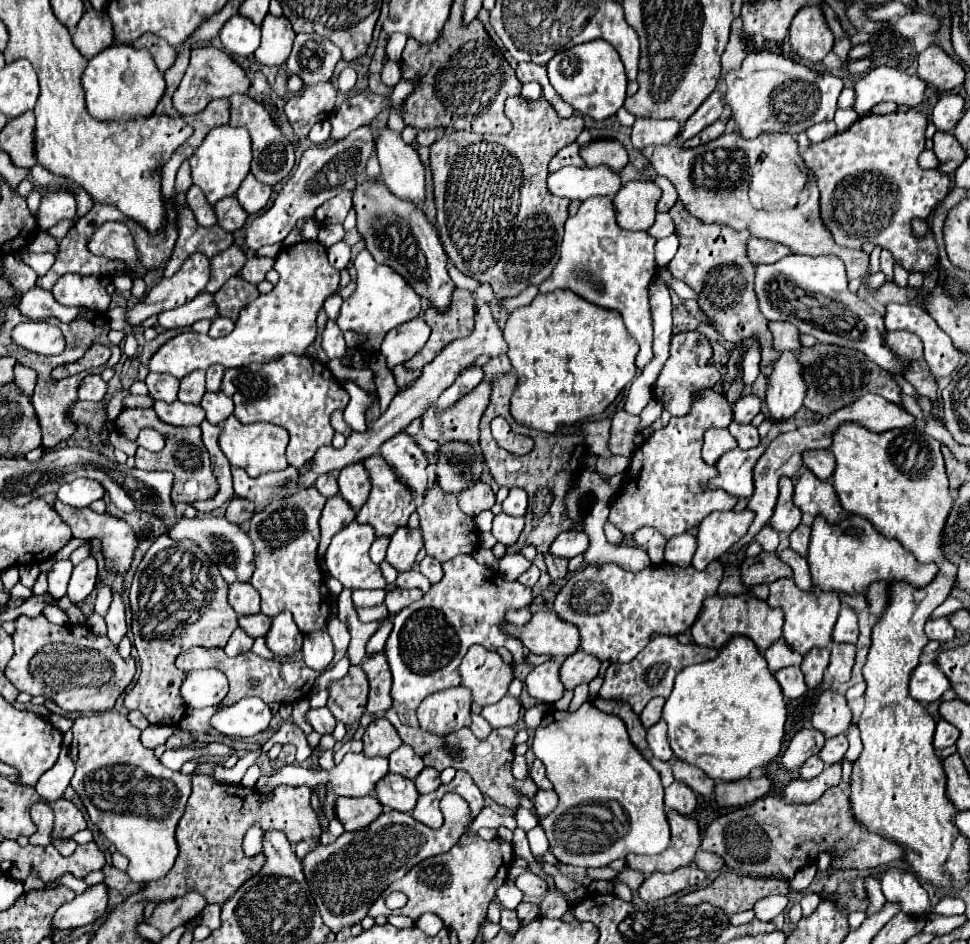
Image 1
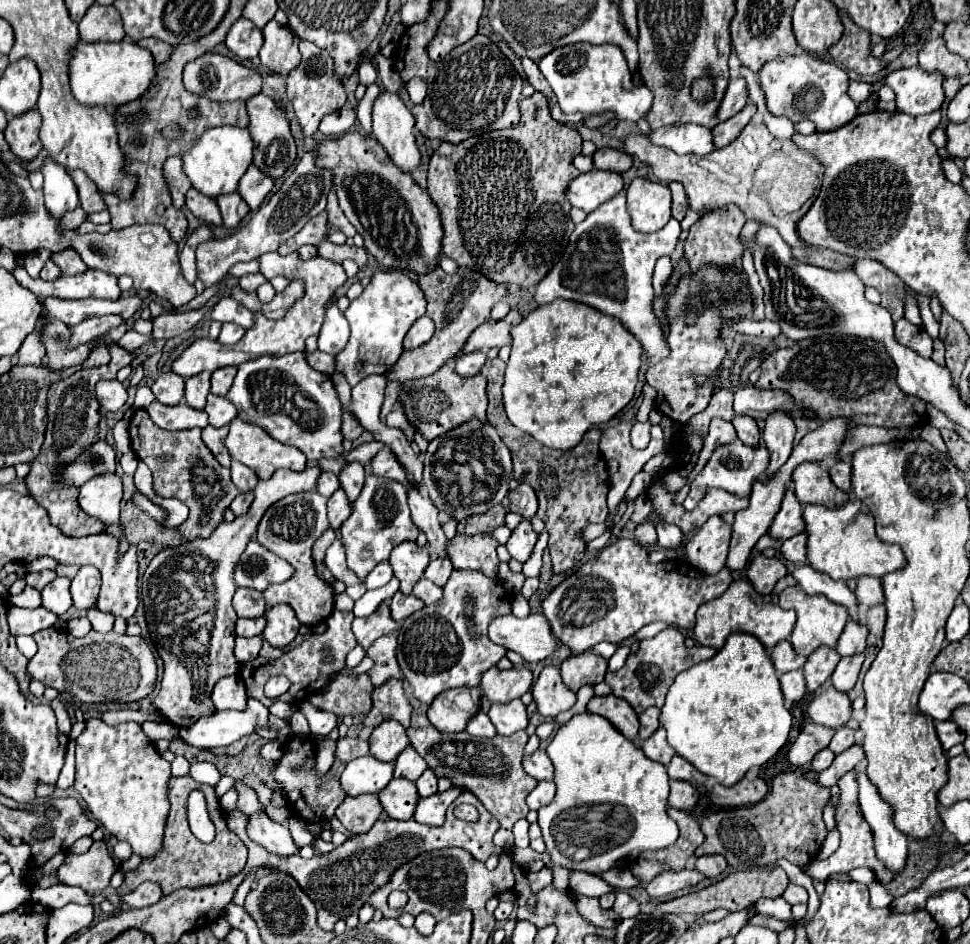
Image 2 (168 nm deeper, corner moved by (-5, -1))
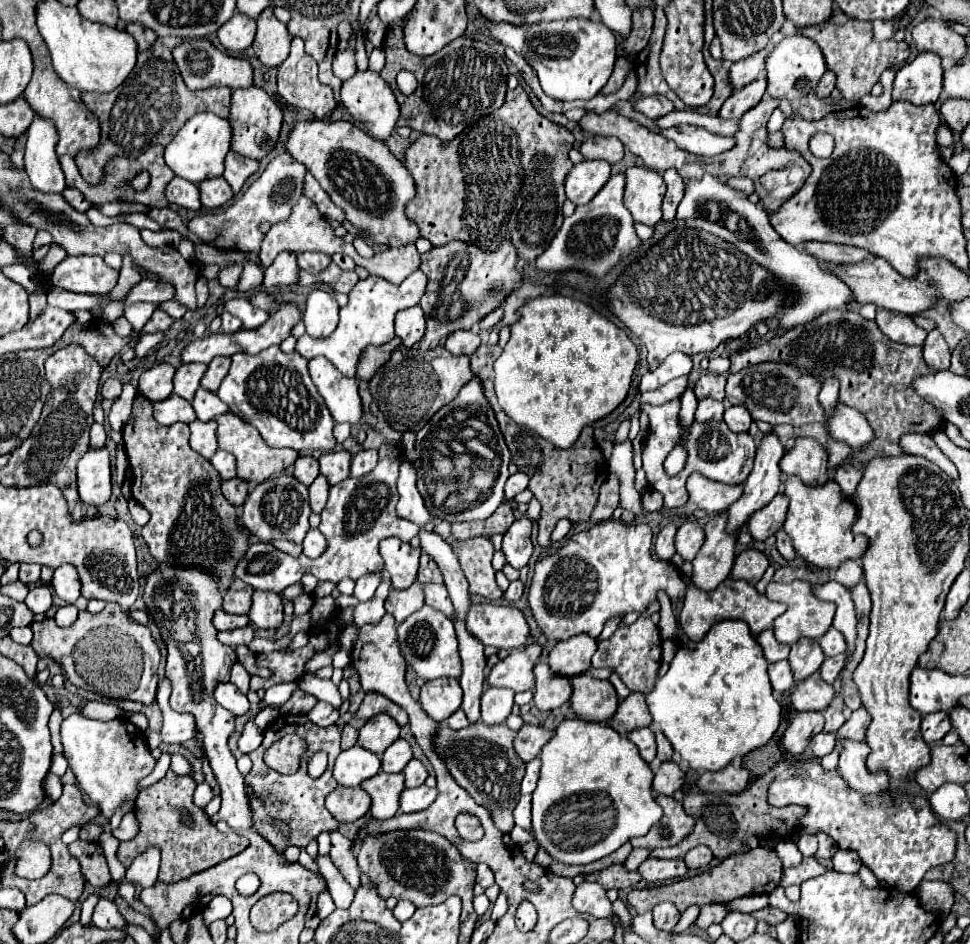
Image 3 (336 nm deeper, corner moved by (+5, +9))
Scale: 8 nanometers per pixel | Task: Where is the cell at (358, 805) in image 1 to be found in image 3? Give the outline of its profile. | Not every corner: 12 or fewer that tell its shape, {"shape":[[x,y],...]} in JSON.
{"shape":[[336,787],[326,807],[340,823],[354,823],[370,809],[360,787]]}

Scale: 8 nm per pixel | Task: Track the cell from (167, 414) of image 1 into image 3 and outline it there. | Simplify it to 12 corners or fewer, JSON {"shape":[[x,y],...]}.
{"shape":[[178,395],[154,401],[162,425],[196,419],[192,405]]}

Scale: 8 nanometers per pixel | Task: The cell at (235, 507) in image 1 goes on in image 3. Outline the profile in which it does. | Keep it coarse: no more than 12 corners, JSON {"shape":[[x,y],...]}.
{"shape":[[240,477],[222,483],[222,493],[234,507],[248,495],[248,481]]}

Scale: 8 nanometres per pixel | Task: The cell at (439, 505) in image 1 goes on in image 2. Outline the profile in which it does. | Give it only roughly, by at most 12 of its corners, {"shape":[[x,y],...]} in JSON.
{"shape":[[488,535],[454,537],[454,569],[470,569],[498,581],[498,541]]}

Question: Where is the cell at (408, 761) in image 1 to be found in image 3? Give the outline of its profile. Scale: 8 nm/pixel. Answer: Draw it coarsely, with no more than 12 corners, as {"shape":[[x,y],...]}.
{"shape":[[396,739],[382,755],[382,771],[398,773],[412,759],[404,739]]}

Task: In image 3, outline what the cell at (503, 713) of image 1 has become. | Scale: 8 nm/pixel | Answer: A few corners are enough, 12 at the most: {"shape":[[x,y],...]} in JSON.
{"shape":[[512,689],[482,693],[482,721],[500,725],[514,705]]}

